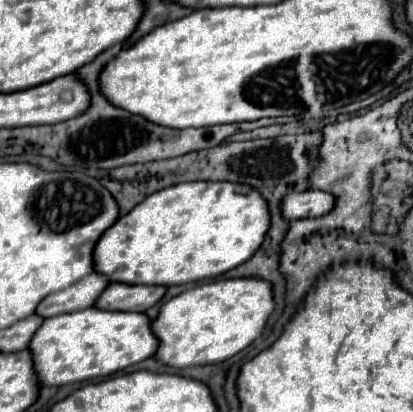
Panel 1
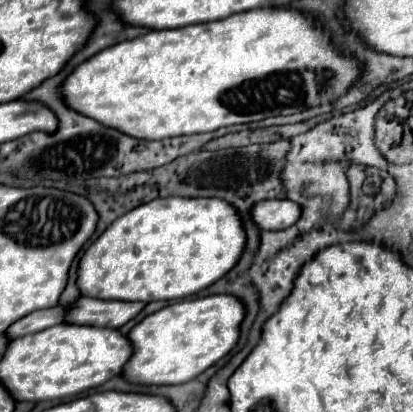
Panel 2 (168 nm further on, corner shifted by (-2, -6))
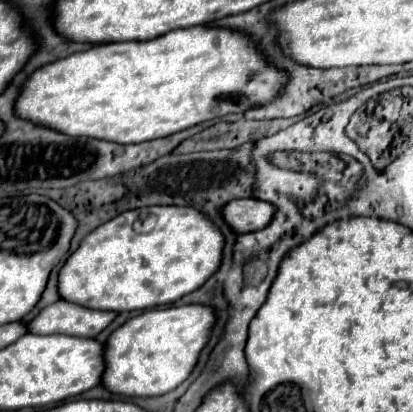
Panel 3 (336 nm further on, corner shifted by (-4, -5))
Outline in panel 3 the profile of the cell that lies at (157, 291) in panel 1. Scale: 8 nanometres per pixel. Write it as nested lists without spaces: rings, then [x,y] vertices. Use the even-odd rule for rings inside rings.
[[[58,300],[46,306],[32,320],[34,334],[72,334],[72,336],[98,336],[118,314],[104,310],[90,310],[74,302]]]

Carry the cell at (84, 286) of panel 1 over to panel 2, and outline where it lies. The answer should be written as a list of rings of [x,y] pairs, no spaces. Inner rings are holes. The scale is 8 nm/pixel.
[[[50,307],[50,309],[40,309],[40,311],[34,311],[22,319],[18,319],[18,323],[10,325],[4,335],[14,341],[18,337],[24,337],[24,335],[30,335],[30,333],[36,333],[36,331],[42,331],[46,327],[52,327],[52,325],[58,325],[62,323],[64,319],[64,313],[66,309],[64,307]]]

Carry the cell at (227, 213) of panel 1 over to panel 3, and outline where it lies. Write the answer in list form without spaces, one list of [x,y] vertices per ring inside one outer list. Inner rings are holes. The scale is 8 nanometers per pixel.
[[[146,206],[118,214],[110,222],[88,234],[80,248],[66,260],[58,276],[58,292],[64,300],[80,302],[94,310],[146,310],[174,304],[182,296],[198,290],[222,264],[224,234],[202,212],[188,206]]]

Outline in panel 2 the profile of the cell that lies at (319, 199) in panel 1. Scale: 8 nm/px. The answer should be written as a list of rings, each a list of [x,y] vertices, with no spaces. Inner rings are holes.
[[[268,199],[262,203],[254,203],[254,211],[250,215],[262,231],[278,231],[298,221],[300,207],[288,199]]]

